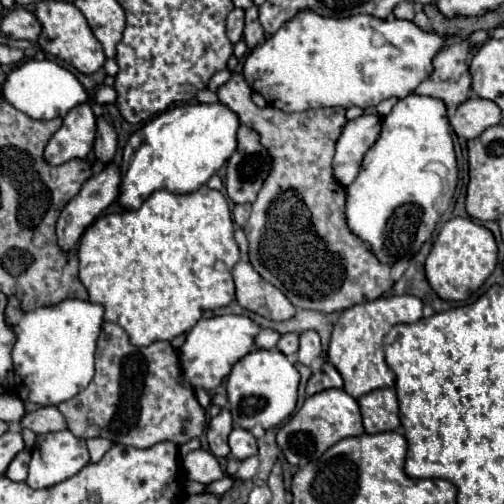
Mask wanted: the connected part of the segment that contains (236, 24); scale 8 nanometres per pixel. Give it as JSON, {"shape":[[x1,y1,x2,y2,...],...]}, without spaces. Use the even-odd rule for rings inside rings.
{"shape":[[234,9,228,15,228,39,232,43,238,43,242,39,242,31,244,31,244,11]]}

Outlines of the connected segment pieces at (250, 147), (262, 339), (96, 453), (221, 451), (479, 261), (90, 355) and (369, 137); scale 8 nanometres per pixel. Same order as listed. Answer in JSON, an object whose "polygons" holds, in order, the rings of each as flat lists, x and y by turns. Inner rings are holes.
{"polygons":[[[246,125,238,129,238,147,226,163,226,191,232,203,254,203,272,159,260,145,260,135]],[[262,329,262,331,258,333,256,341,254,341,254,347,258,347,258,349,272,349,272,347,276,347,278,339,280,339,280,335,278,335,276,331,272,331,272,329]],[[94,437,94,439,88,439,88,449,90,449,90,457,92,457,92,463,100,461,104,457,104,453,112,447,112,441,108,439,102,439,102,437]],[[222,409,218,417,210,419,208,429,206,429,206,439,208,439,208,445,216,457,226,457,230,453,228,435,230,435,232,427,234,427,232,415,228,409]],[[454,217,442,225,426,259,426,279,440,299,464,301,476,293,498,263,498,247,492,231,468,217]],[[8,297,6,305,6,323,16,331,16,343,12,347,14,361,14,387,22,401,32,401,38,405,60,405,88,387,94,377,94,349,104,321,104,307,80,301,66,299,56,307,40,307,34,311,22,311,18,297]],[[362,115,344,125,338,137,336,155,332,161,334,177,340,185,348,187,356,179,362,157,376,143,378,135,380,135,378,115]]]}

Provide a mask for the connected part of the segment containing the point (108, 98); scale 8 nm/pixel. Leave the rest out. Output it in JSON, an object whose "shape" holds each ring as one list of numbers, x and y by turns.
{"shape":[[100,85,96,89,96,103,116,103,116,91,114,91,114,87]]}

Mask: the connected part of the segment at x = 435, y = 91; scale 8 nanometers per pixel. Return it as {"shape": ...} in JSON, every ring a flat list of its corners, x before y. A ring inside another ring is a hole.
{"shape":[[476,31,464,41,460,41,460,37,450,37,444,49,440,49,432,59,434,71,414,89,414,93,442,99,448,107,464,103,470,93,470,73,466,65,470,45,480,45,486,39,486,31]]}

